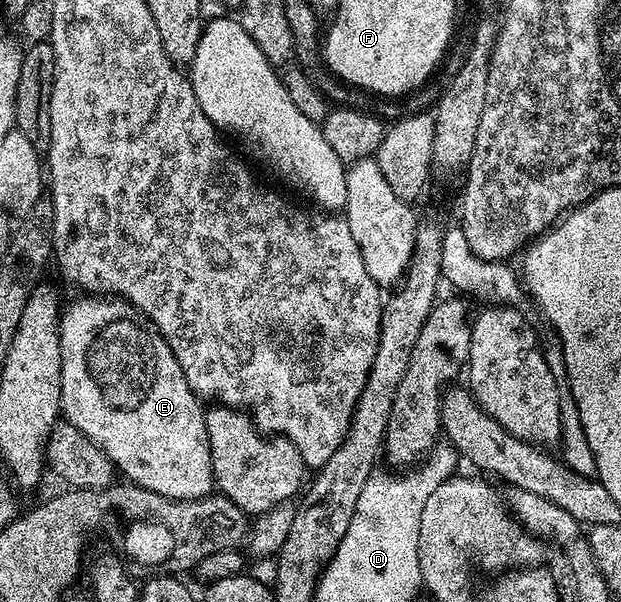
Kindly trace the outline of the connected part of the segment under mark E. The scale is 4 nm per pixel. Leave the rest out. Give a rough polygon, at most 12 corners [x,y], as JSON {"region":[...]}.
{"region":[[143,310],[62,311],[62,414],[135,486],[215,489],[203,399]]}

